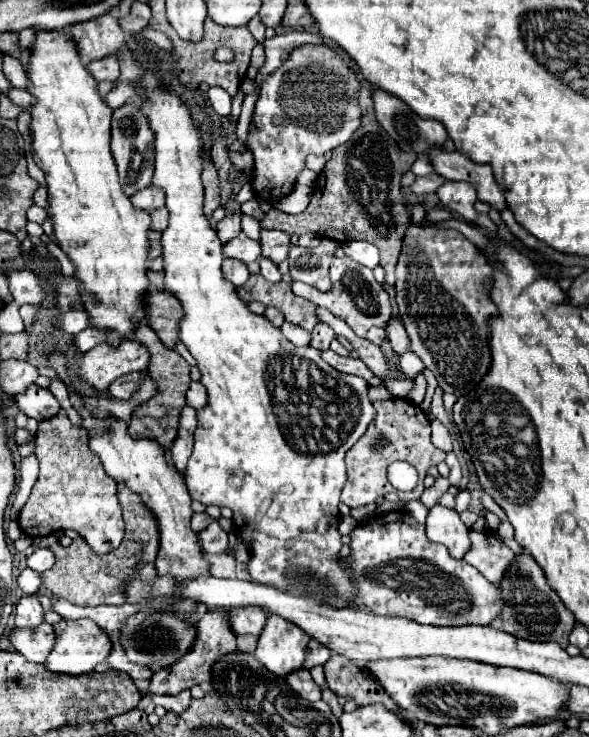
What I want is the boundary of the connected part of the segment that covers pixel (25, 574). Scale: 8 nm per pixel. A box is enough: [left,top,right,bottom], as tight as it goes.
[18,569,42,595]

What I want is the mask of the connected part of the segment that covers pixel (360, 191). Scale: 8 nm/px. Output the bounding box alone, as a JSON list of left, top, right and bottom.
[260,83,416,287]

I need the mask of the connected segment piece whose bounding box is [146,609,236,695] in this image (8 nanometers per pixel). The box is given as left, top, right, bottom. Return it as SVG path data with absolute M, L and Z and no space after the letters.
M208 609L202 615L202 619L196 625L196 639L194 639L192 651L188 651L180 661L176 661L176 665L156 671L150 679L150 687L146 693L176 695L182 689L190 689L196 683L210 681L210 669L212 669L214 661L218 661L222 655L232 653L236 649L236 633L232 633L232 629L228 629L228 617L224 617L224 613L228 613L228 609Z

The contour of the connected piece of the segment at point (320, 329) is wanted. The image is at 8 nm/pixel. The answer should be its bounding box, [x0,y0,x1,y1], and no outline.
[310,323,334,351]

